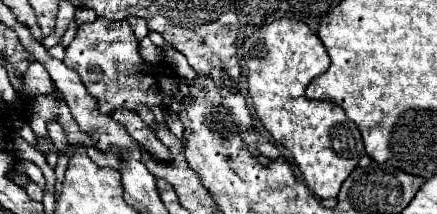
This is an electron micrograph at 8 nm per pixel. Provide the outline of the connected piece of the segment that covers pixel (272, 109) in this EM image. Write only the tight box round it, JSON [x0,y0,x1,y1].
[241,18,365,198]

